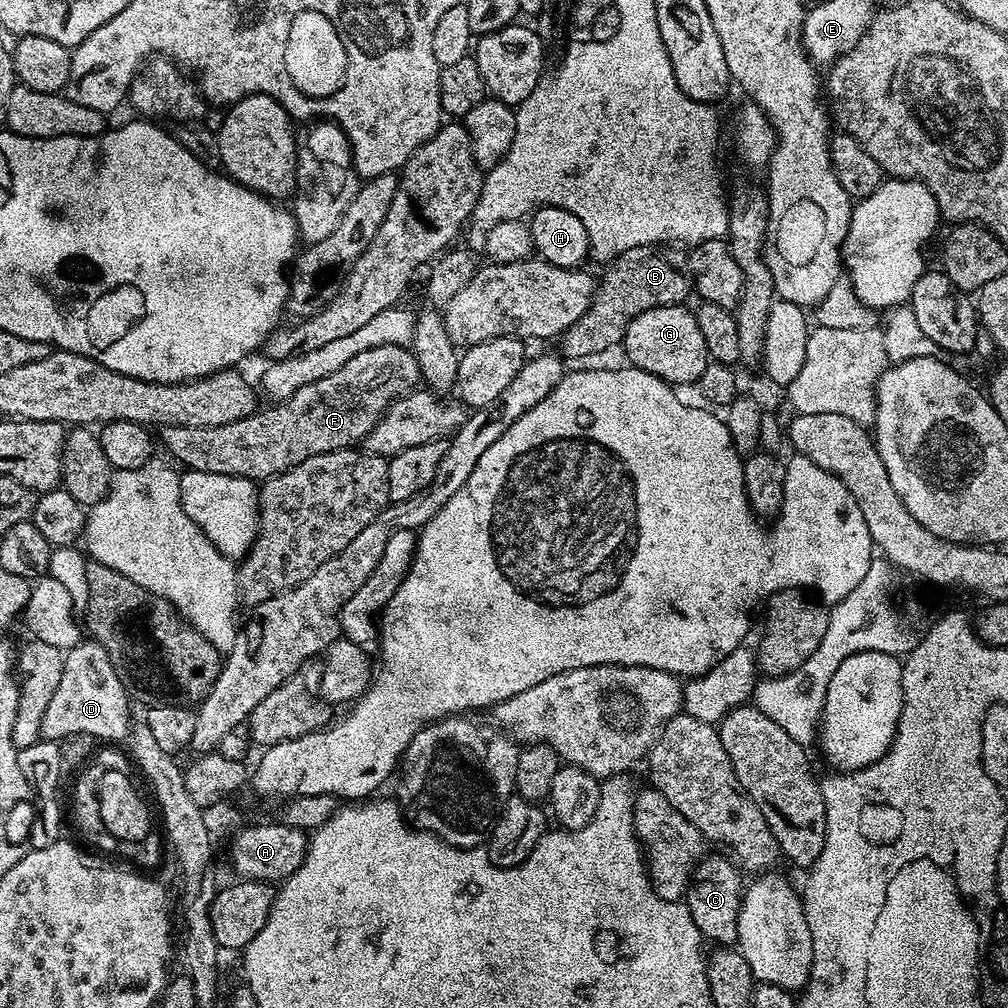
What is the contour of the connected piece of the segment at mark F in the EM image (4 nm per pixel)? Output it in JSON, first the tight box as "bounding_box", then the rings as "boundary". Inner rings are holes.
{"bounding_box":[158,344,421,482],"boundary":[[[398,344],[374,346],[370,350],[362,350],[362,354],[354,354],[354,358],[350,358],[346,366],[338,366],[334,374],[326,374],[326,378],[318,378],[318,382],[310,382],[302,386],[288,400],[268,406],[272,408],[266,409],[265,412],[257,410],[251,416],[235,420],[226,426],[199,428],[198,426],[166,424],[159,429],[158,440],[159,443],[160,440],[164,443],[165,450],[177,460],[175,461],[177,465],[185,464],[183,466],[185,469],[263,482],[306,462],[306,458],[314,458],[323,452],[333,452],[339,448],[359,445],[370,434],[370,430],[374,430],[374,426],[382,418],[384,411],[395,400],[400,400],[413,391],[421,380],[416,357],[407,347]]]}

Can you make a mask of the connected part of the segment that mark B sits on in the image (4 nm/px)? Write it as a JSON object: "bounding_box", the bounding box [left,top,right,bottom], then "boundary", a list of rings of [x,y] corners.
{"bounding_box":[558,246,694,361],"boundary":[[[638,246],[634,250],[626,250],[626,254],[605,268],[608,269],[604,277],[599,277],[596,293],[586,314],[582,314],[574,326],[558,337],[559,355],[569,361],[580,360],[583,356],[600,356],[615,344],[616,347],[623,345],[626,330],[630,322],[638,318],[638,314],[646,314],[646,310],[662,306],[683,305],[684,299],[688,295],[691,297],[694,292],[692,275],[686,271],[685,253],[676,246]]]}

